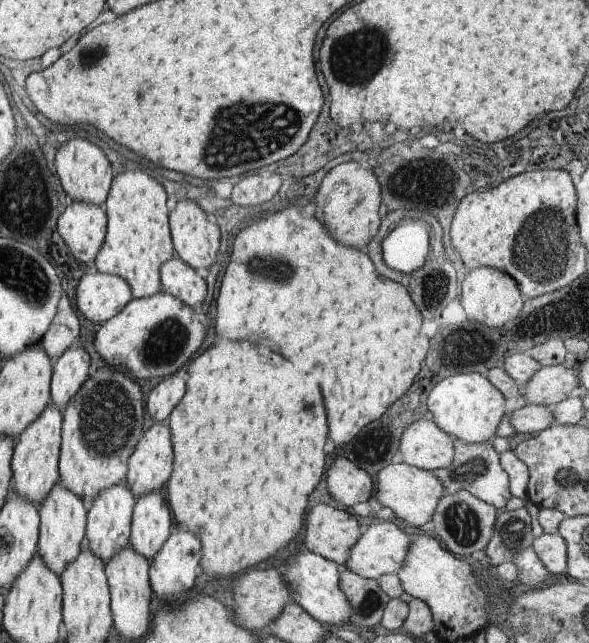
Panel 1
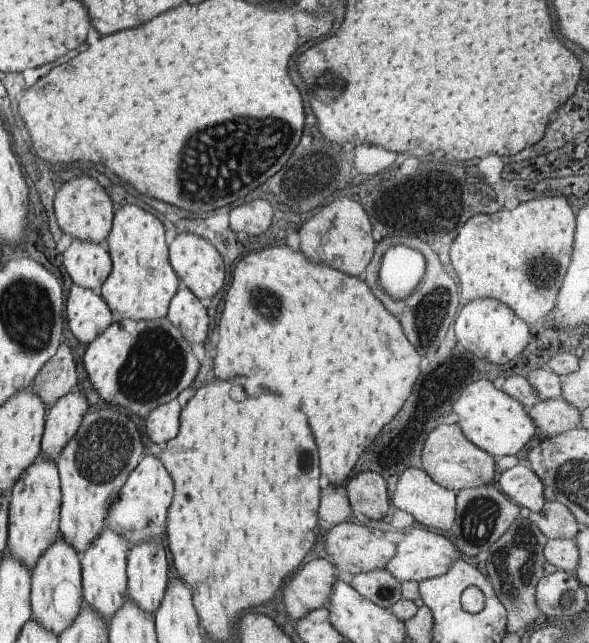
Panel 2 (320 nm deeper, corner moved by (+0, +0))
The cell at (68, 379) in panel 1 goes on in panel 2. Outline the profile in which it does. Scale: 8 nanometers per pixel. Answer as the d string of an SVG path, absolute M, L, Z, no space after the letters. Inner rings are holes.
M79 387L58 398L47 411L46 430L42 434L42 456L55 461L77 432L89 407Z

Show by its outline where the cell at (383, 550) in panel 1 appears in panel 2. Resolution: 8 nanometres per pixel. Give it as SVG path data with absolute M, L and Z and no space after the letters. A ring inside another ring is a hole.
M410 527L403 532L402 542L395 544L395 554L383 568L400 583L406 581L418 583L431 577L441 576L451 566L452 561L459 559L459 552L450 539L421 528Z

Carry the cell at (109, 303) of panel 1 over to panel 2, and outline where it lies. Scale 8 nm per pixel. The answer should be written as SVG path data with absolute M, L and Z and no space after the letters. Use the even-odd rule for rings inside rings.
M73 284L67 290L66 319L73 338L86 346L112 323L105 301L92 290Z

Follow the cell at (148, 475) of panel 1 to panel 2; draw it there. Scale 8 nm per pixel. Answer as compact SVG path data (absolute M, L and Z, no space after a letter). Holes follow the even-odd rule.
M144 456L127 475L116 499L108 506L104 524L126 540L128 548L145 541L159 542L166 531L166 512L173 485L158 457Z

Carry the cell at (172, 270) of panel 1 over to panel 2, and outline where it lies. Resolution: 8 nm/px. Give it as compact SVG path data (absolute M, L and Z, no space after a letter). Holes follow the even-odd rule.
M179 281L178 289L168 304L166 317L179 329L186 341L191 345L204 344L207 338L207 314L185 285Z

